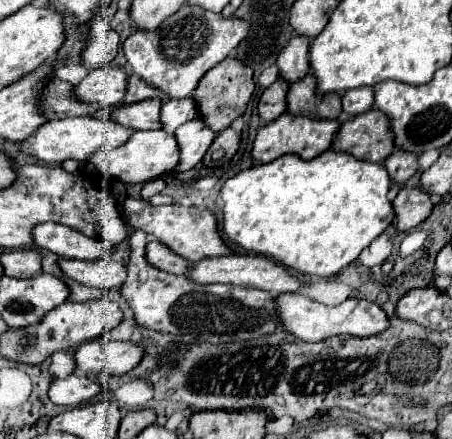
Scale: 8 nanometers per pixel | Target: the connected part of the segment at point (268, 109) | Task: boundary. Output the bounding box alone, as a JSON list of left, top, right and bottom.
[257,77,289,123]

